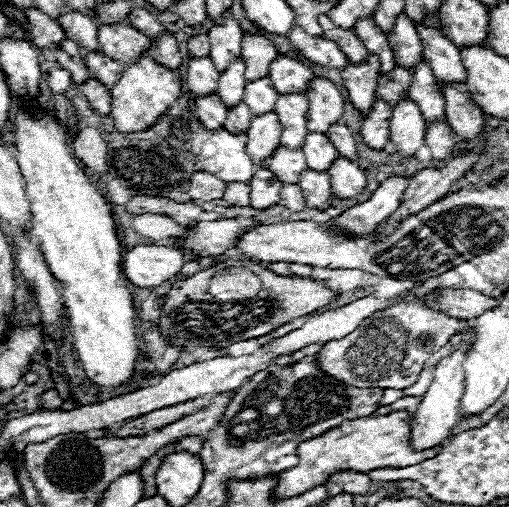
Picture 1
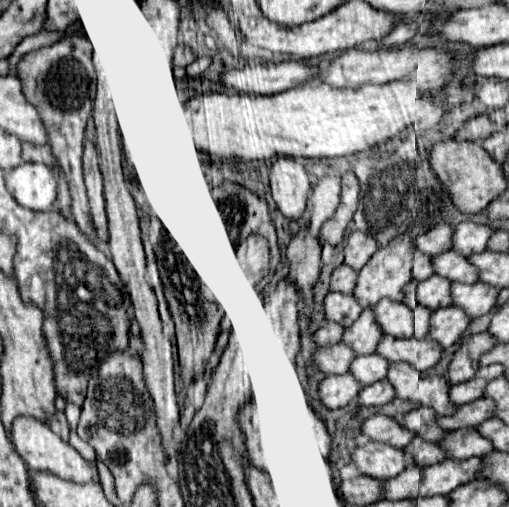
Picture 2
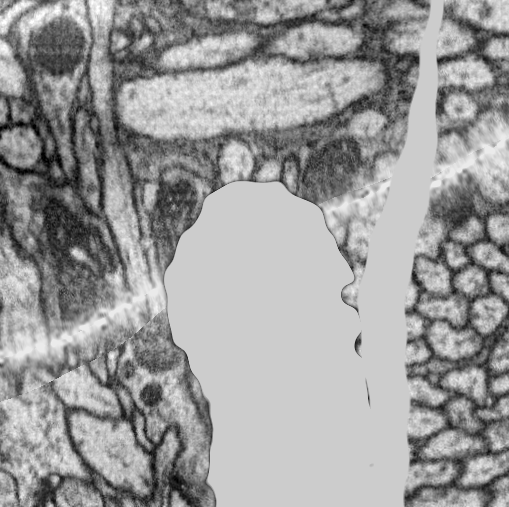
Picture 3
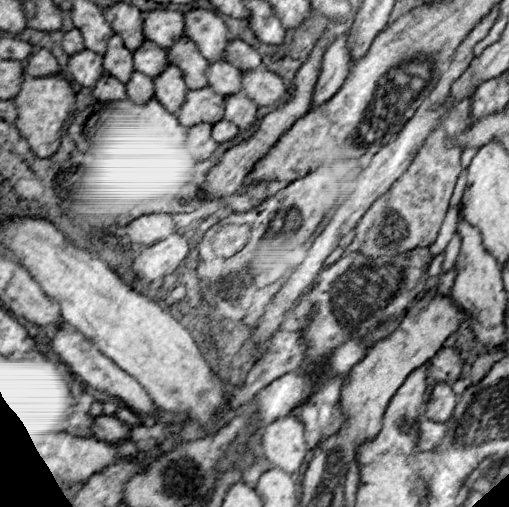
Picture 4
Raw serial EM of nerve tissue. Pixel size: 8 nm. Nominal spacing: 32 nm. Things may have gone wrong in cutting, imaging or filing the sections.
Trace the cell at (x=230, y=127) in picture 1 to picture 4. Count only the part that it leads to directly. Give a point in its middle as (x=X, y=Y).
(x=140, y=88)

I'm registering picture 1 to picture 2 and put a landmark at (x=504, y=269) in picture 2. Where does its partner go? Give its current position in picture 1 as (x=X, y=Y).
(x=222, y=30)

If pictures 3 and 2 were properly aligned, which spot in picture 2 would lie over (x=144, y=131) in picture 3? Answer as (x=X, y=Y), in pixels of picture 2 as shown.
(x=201, y=150)

